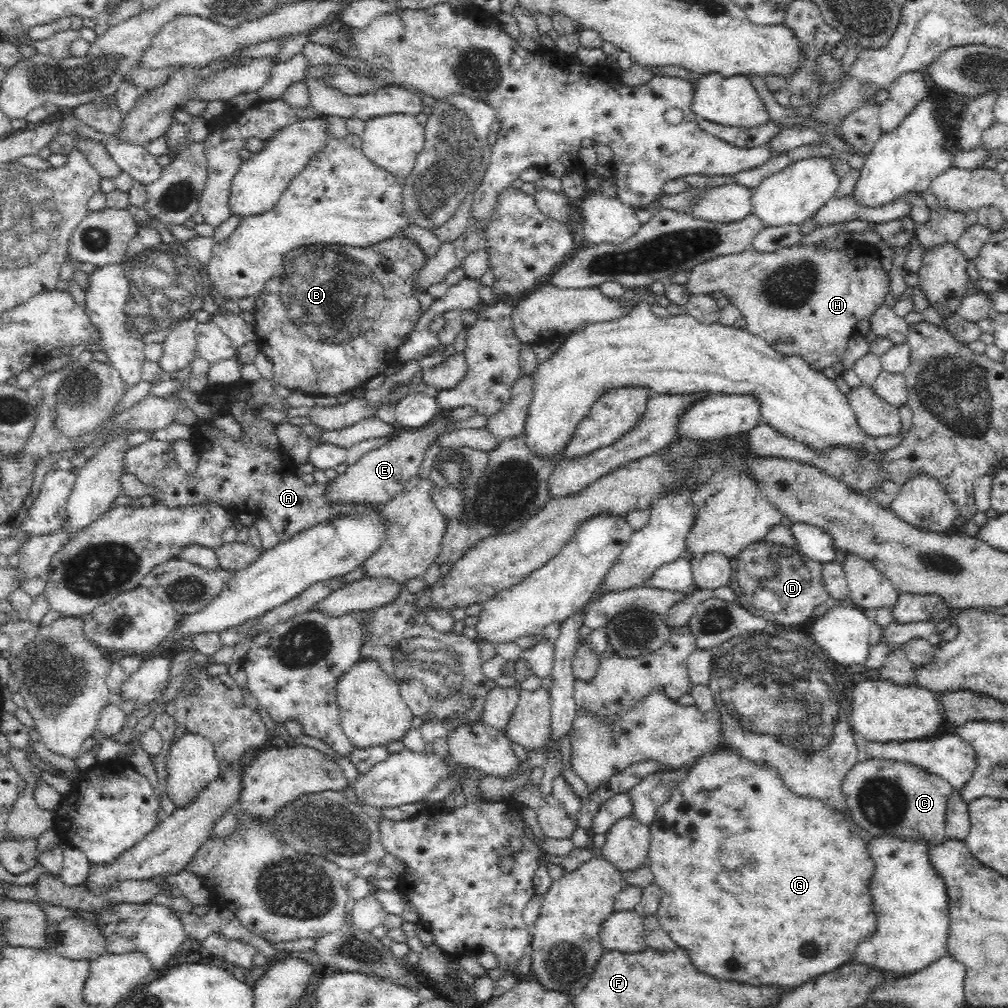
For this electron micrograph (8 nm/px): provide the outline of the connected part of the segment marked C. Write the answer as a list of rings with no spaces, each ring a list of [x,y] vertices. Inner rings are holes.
[[[866,759],[857,762],[843,780],[841,791],[850,809],[852,823],[856,827],[864,828],[873,838],[892,836],[906,838],[909,841],[924,841],[931,846],[939,845],[946,840],[945,816],[947,804],[954,788],[948,781],[930,774],[927,770],[917,768],[908,762],[889,761],[882,759]]]

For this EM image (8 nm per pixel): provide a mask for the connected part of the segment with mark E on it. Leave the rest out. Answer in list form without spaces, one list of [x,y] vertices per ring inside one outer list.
[[[441,414],[428,426],[421,429],[403,430],[397,438],[388,440],[384,446],[362,455],[354,464],[348,465],[345,472],[339,474],[326,485],[324,497],[328,503],[355,503],[385,505],[403,486],[416,475],[418,466],[425,456],[428,446],[434,443],[434,438],[444,430],[449,420],[446,414]]]

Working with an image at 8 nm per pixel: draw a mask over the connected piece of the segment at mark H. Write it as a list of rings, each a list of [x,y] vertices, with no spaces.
[[[799,243],[774,252],[747,248],[736,254],[718,256],[694,266],[685,285],[690,295],[708,295],[720,290],[738,308],[750,334],[762,337],[784,356],[801,357],[806,365],[818,371],[842,361],[848,341],[858,333],[856,324],[882,306],[890,292],[889,272],[882,268],[879,258],[870,256],[862,248],[850,245],[843,249],[828,248],[821,243],[809,246]]]

